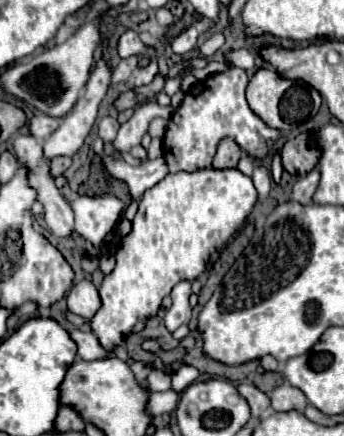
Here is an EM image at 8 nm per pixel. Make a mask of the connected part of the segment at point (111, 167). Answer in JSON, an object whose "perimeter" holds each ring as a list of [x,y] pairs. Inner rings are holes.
{"perimeter":[[[105,157],[103,159],[107,171],[125,181],[129,185],[129,191],[131,191],[131,197],[133,199],[141,199],[141,195],[151,189],[155,183],[159,183],[167,173],[167,163],[163,157],[157,157],[157,159],[147,159],[145,163],[133,167],[129,163],[125,163],[121,157]]]}

